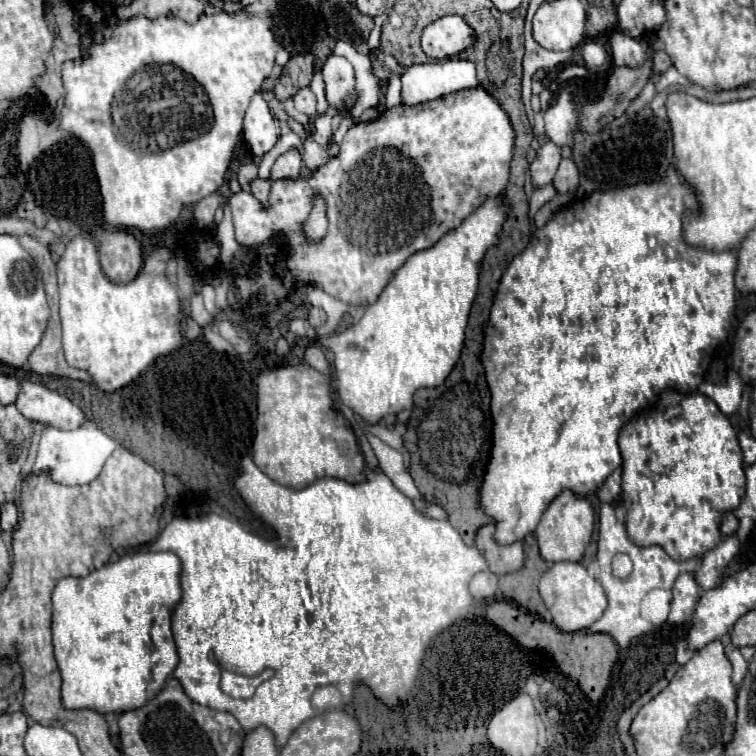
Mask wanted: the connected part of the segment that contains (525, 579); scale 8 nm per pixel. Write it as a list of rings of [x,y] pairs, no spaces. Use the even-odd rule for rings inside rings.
[[[526,555],[526,565],[520,571],[500,577],[500,589],[502,589],[504,597],[512,599],[518,605],[522,605],[524,609],[548,619],[548,609],[536,589],[538,581],[546,569],[548,569],[548,563],[544,559]]]

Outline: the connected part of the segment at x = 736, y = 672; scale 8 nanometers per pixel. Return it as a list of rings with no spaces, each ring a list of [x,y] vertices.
[[[738,649],[730,651],[730,653],[728,653],[728,659],[730,659],[730,663],[732,663],[732,683],[734,683],[734,685],[740,685],[742,679],[744,679],[744,673],[746,673],[746,669],[748,669],[748,663],[744,661],[744,657],[740,655]]]

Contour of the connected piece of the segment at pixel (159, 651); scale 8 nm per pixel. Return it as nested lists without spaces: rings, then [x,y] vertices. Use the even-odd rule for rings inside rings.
[[[134,551],[124,557],[120,557],[116,563],[106,563],[104,567],[92,571],[88,577],[74,579],[66,577],[62,579],[52,593],[52,643],[54,643],[54,655],[62,673],[62,703],[66,709],[94,709],[98,713],[108,713],[108,711],[128,711],[128,709],[138,709],[146,705],[164,685],[164,681],[172,675],[172,671],[178,665],[178,655],[176,655],[176,645],[172,637],[172,613],[174,607],[182,599],[182,585],[180,585],[180,575],[182,575],[182,561],[176,553],[172,551]]]

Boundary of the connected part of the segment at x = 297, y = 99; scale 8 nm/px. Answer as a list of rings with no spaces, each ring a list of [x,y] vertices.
[[[310,87],[300,89],[294,95],[294,103],[300,113],[306,113],[308,117],[316,117],[316,95],[310,91]]]

